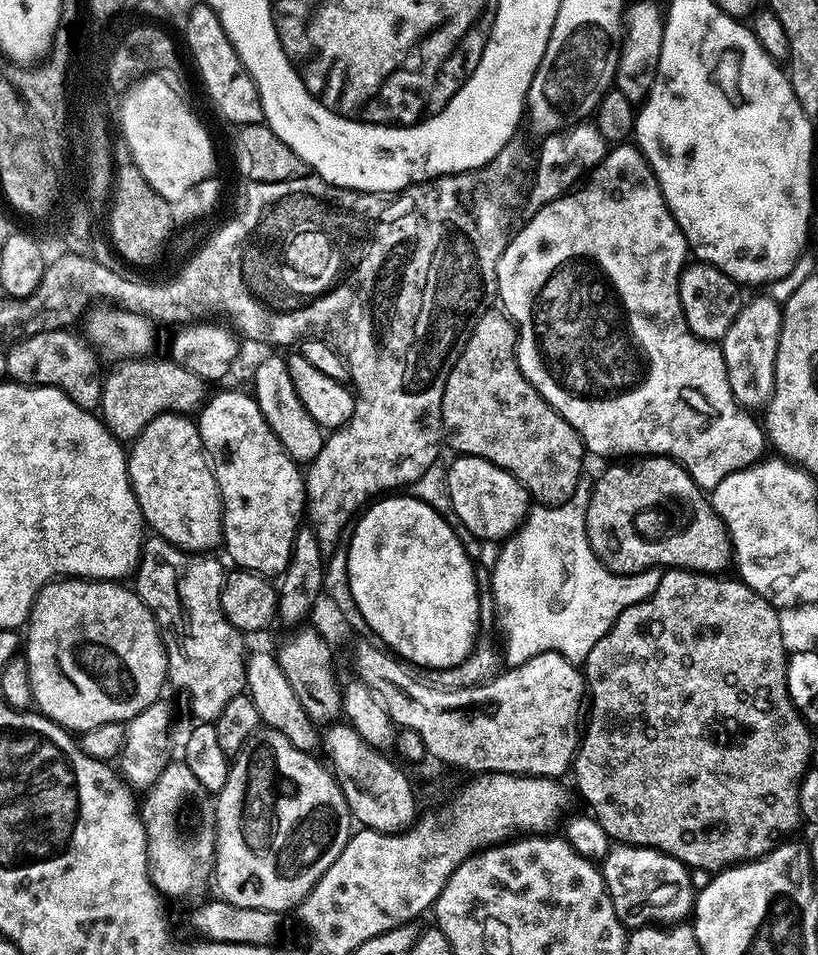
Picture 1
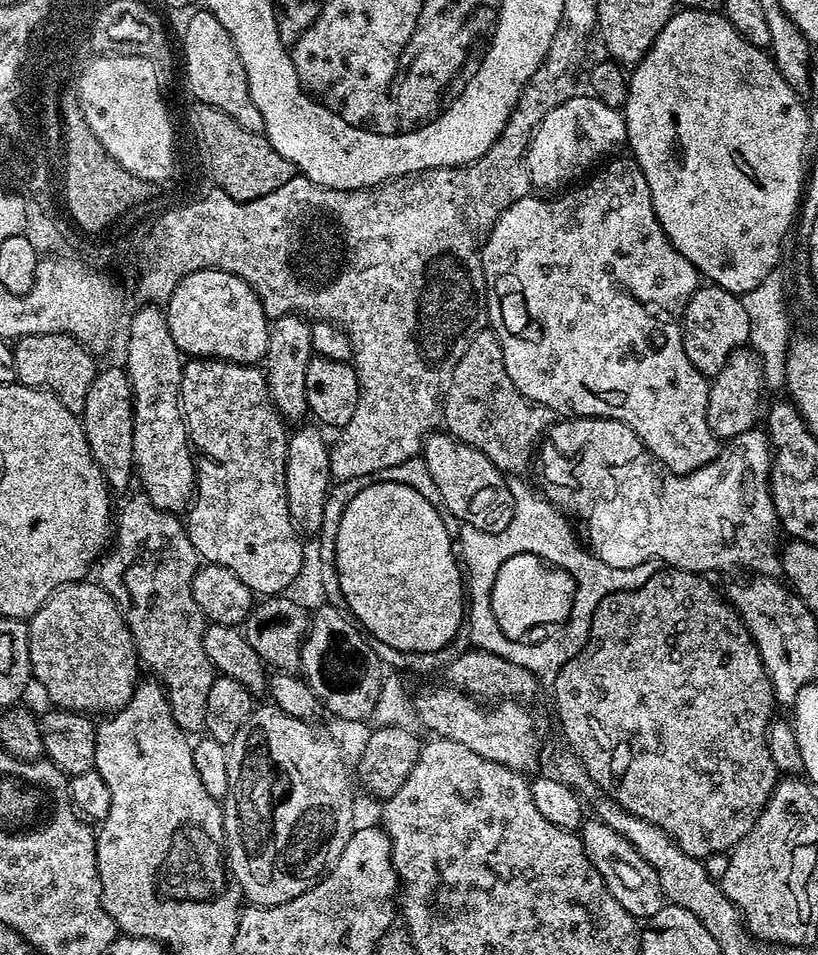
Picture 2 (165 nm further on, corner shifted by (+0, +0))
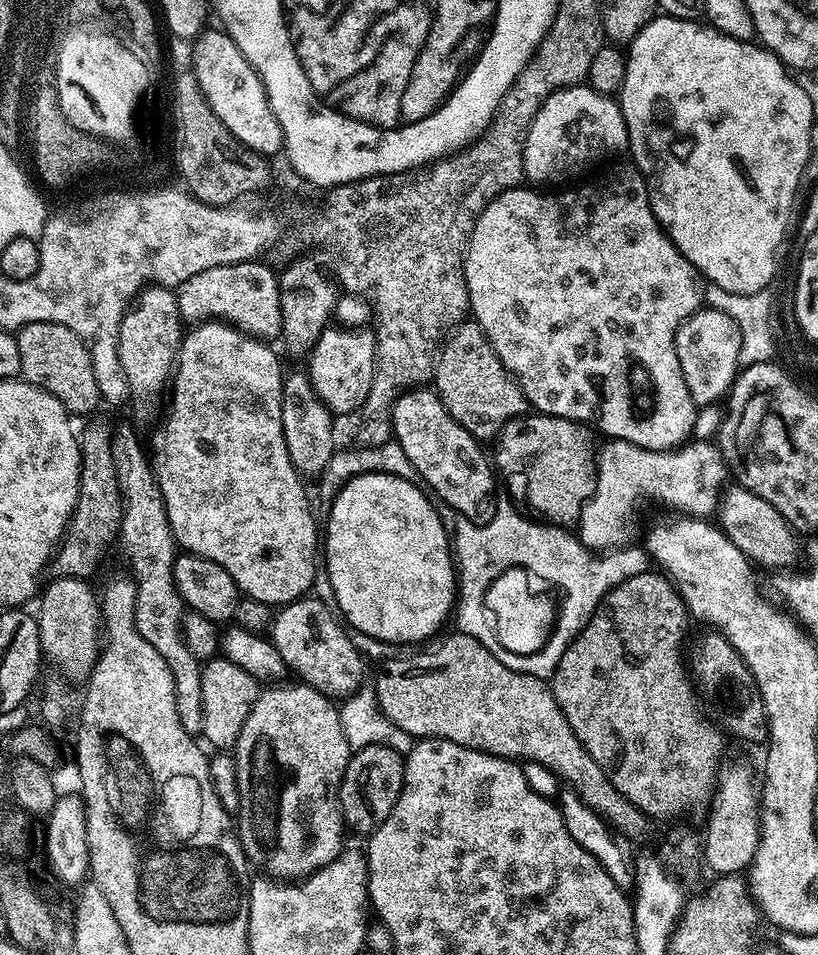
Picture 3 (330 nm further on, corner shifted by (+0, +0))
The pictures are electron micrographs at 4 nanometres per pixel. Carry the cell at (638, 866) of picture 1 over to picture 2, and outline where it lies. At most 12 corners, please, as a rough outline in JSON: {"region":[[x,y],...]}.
{"region":[[588,818],[579,838],[622,910],[664,908],[654,866],[608,824]]}

